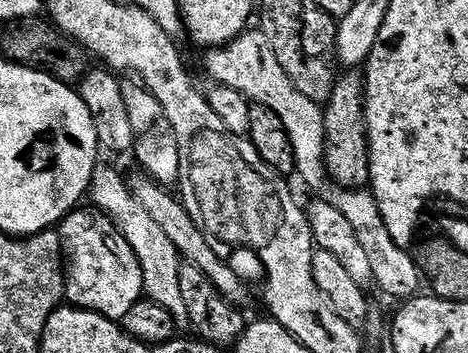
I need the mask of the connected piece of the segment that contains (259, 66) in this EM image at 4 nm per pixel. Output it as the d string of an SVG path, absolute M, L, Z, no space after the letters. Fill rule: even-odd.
M252 27L237 35L233 41L209 48L207 53L204 65L217 86L233 88L249 102L270 107L270 111L274 111L274 115L282 119L286 135L290 135L290 143L294 147L298 177L310 188L321 189L324 192L321 193L323 200L338 207L338 211L342 211L342 215L350 219L362 247L366 247L366 255L370 255L375 284L380 284L392 297L411 298L419 290L416 288L422 285L415 260L409 254L407 257L404 254L407 252L396 245L394 239L390 239L390 231L386 231L386 223L371 192L368 194L364 193L368 191L341 187L330 180L324 164L324 110L317 102L306 99L306 95L302 95L302 91L294 87L286 71L282 71L282 63L278 63L278 55L274 55L274 47L268 36L259 28Z

